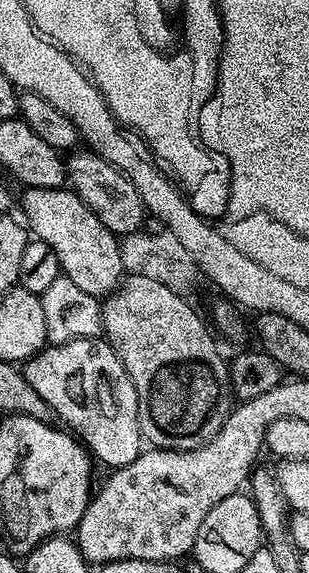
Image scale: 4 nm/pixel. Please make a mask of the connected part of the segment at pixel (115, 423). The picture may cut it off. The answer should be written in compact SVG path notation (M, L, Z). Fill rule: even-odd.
M103 338L71 339L69 343L45 346L23 364L22 370L34 393L48 403L53 416L60 418L59 422L88 448L93 460L101 459L108 469L115 469L130 465L140 456L138 393L130 373L126 373L122 361Z

